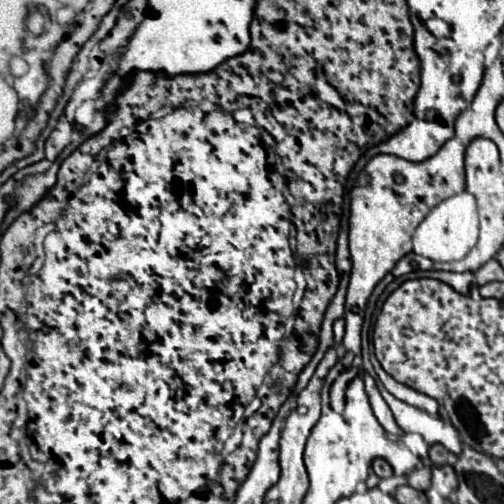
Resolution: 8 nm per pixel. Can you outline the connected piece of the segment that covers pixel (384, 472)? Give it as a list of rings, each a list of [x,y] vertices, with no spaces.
[[[376,459],[376,461],[372,463],[372,469],[374,469],[374,473],[376,473],[380,479],[386,479],[386,477],[392,477],[392,475],[394,475],[392,467],[390,467],[384,459]]]

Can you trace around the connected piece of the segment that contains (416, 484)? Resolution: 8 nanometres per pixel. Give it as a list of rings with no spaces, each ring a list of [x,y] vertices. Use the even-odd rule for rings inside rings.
[[[420,465],[420,467],[416,467],[414,471],[408,473],[408,485],[418,489],[418,491],[426,491],[430,487],[430,477],[432,477],[430,467]]]

